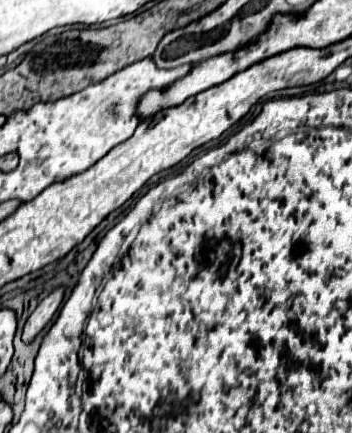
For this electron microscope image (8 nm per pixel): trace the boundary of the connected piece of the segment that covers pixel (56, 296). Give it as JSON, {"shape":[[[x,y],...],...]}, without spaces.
{"shape":[[[58,286],[56,290],[52,290],[40,304],[38,308],[30,314],[30,318],[24,324],[24,332],[22,332],[22,340],[28,344],[32,342],[32,338],[52,320],[52,316],[56,314],[58,306],[62,304],[64,298],[64,286]]]}

